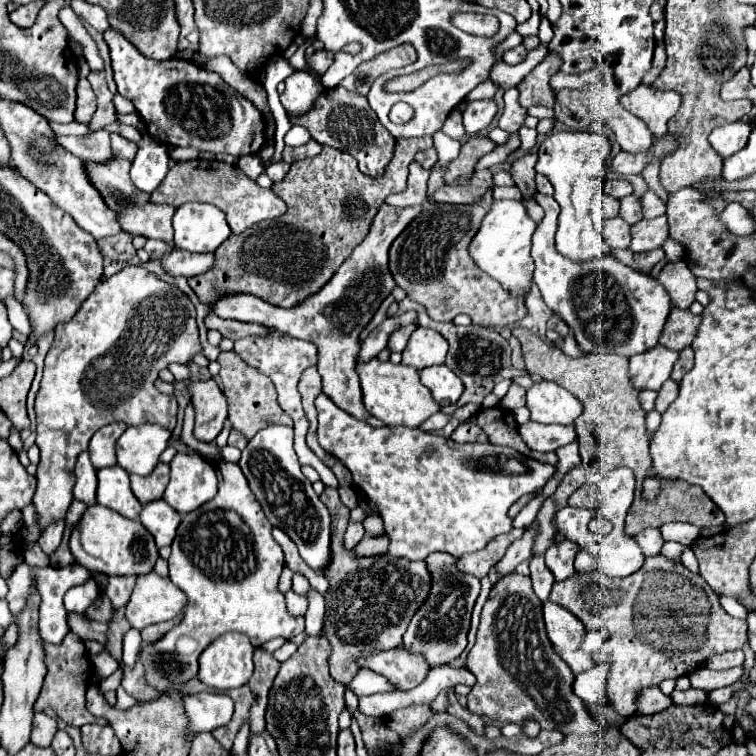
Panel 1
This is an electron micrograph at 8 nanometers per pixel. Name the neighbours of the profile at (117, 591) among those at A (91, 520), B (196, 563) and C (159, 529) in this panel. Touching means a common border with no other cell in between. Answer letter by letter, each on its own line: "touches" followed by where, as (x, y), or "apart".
A: touches (122, 575)
B: apart
C: apart

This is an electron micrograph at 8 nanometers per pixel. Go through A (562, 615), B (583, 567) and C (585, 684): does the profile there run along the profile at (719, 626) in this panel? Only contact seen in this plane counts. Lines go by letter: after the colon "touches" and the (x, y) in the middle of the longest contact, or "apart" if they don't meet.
A: touches (568, 611)
B: touches (584, 574)
C: touches (605, 678)

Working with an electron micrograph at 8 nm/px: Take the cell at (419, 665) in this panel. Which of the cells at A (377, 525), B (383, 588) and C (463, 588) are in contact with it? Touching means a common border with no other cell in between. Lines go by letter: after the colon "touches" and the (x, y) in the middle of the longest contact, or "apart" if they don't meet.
A: apart
B: touches (375, 652)
C: touches (417, 653)

